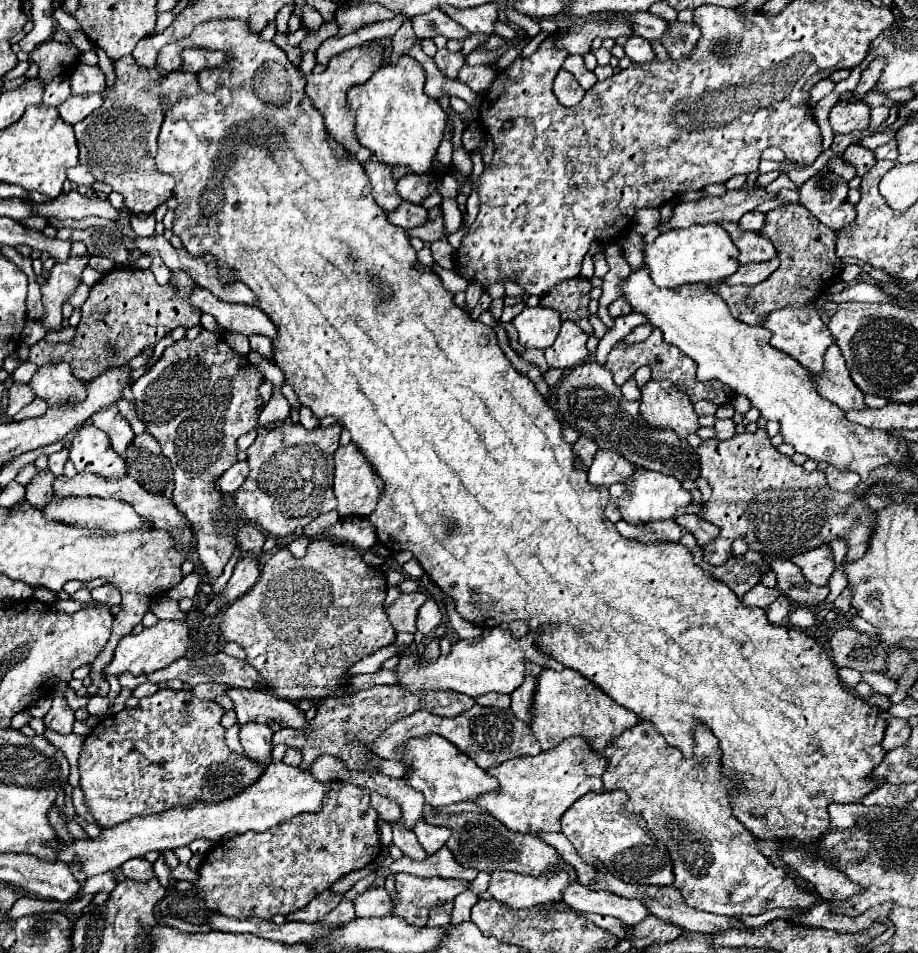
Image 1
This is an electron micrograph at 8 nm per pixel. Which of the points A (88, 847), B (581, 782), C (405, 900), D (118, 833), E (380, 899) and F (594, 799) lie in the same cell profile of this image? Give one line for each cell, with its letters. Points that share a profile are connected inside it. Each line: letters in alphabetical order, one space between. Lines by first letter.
A D
B
C
E
F

